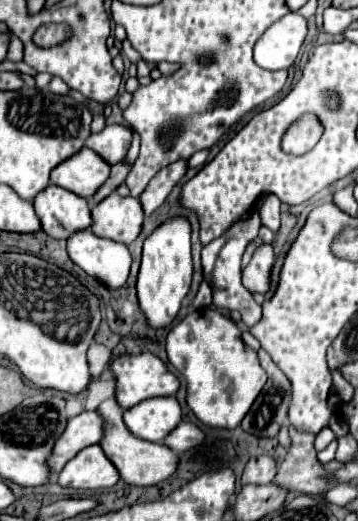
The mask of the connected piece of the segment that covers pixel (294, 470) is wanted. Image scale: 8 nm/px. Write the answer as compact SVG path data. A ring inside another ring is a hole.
M293 425L289 427L289 435L293 439L293 447L289 449L285 461L279 465L273 485L285 489L287 493L323 493L329 489L325 483L325 471L317 461L317 451L313 449L315 433L299 431Z

